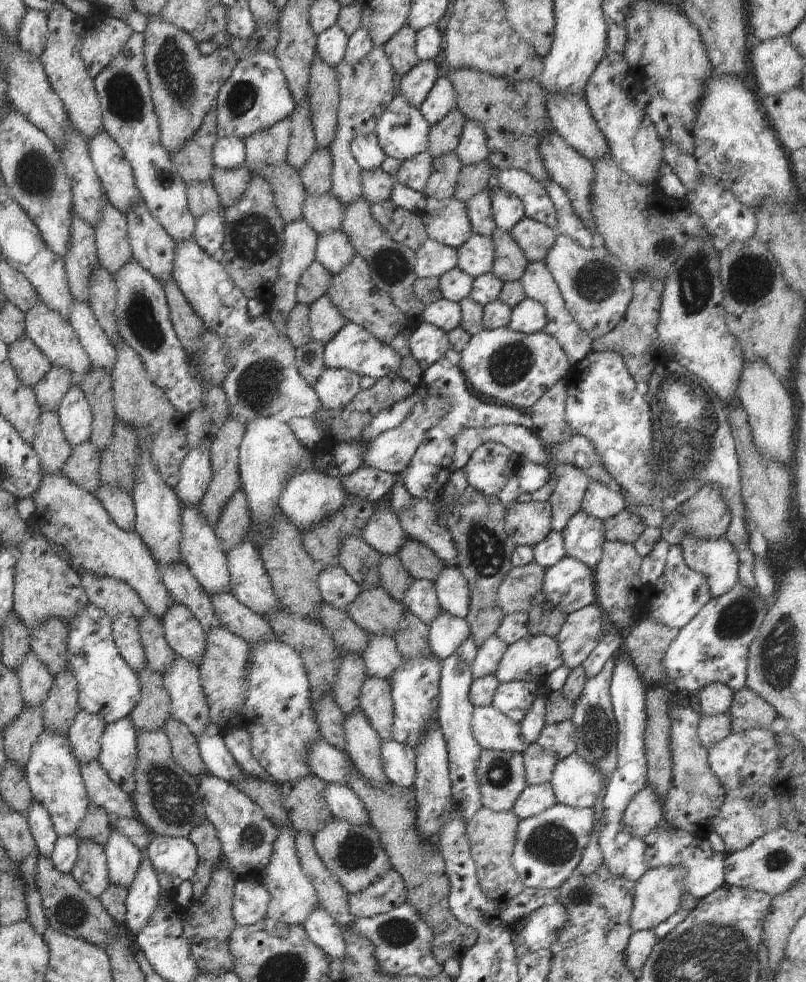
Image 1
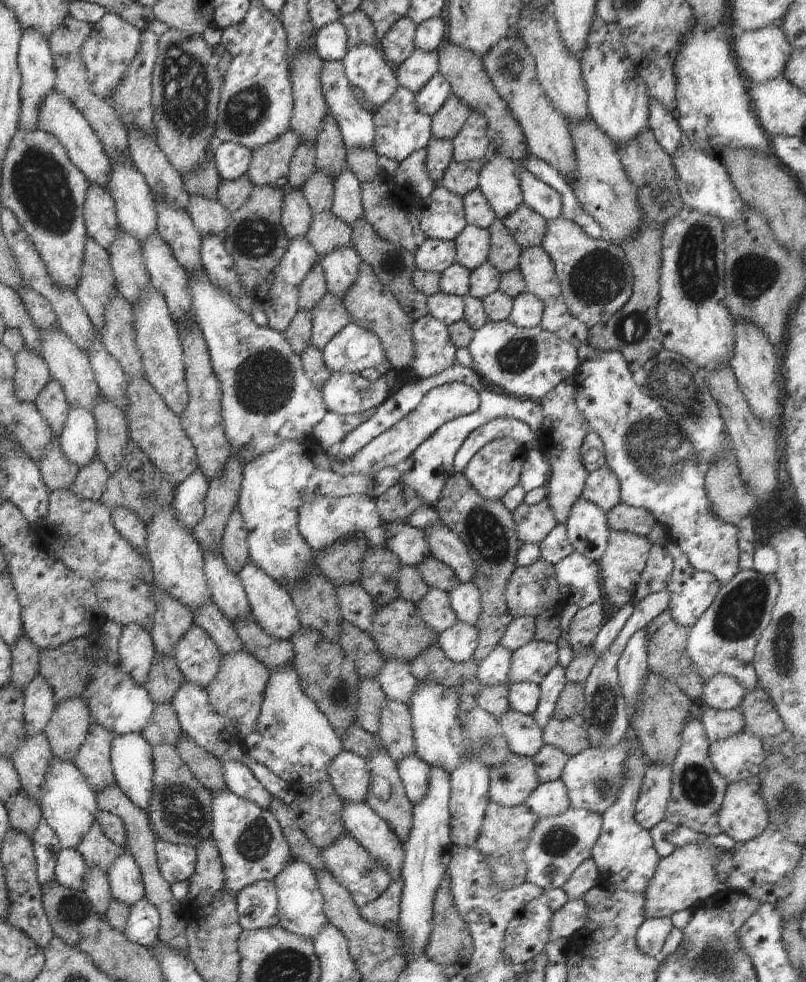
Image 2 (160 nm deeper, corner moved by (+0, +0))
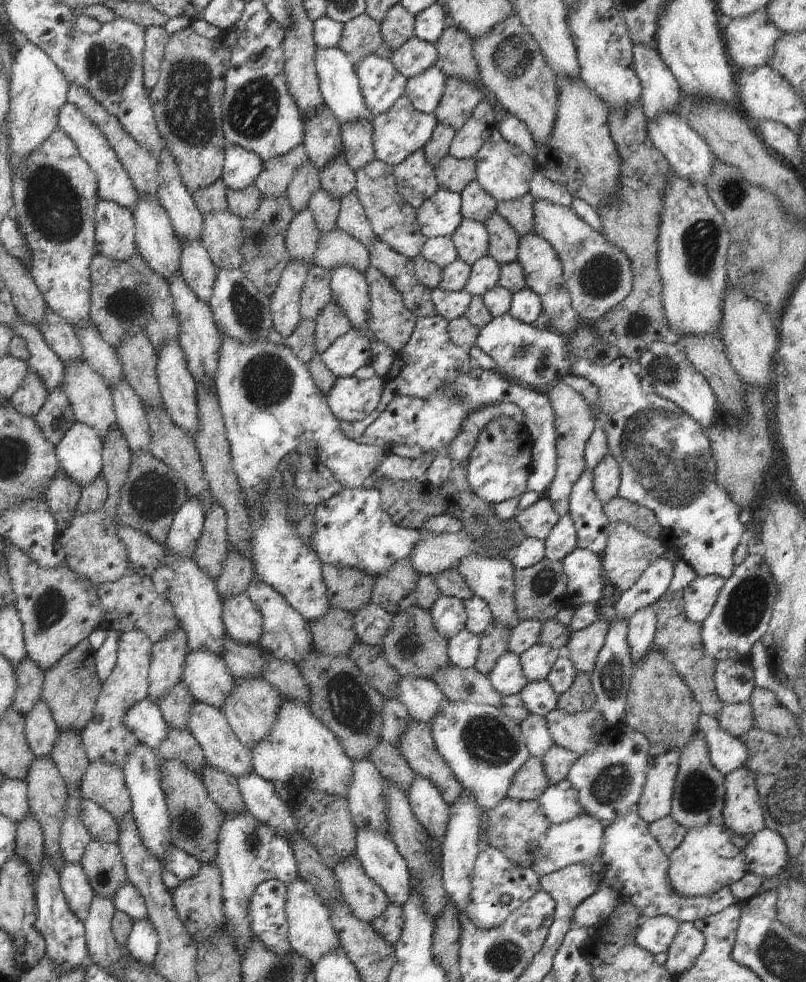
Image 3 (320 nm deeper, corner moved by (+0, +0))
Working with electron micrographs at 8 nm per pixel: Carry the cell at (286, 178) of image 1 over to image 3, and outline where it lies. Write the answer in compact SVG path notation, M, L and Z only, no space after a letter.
M310 209L295 214L285 236L290 260L314 265L319 233Z

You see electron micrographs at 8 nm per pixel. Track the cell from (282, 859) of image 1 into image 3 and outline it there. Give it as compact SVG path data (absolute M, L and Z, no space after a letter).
M298 878L287 885L285 911L288 921L288 940L294 952L305 957L313 966L330 951L341 948L341 944L332 926L327 906L323 905L315 888Z

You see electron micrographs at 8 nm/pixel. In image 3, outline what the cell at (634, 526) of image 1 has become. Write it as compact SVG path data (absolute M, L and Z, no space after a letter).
M616 495L612 500L603 504L603 509L610 522L623 522L636 527L649 537L660 538L660 523L649 508Z

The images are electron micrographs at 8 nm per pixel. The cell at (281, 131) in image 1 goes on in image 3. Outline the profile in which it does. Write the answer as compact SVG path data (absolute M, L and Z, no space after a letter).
M299 144L284 156L263 161L254 186L264 197L284 197L290 181L308 160L305 146Z

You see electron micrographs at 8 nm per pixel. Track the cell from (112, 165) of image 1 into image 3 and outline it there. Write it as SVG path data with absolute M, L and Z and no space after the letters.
M139 197L137 205L132 212L135 222L137 252L145 260L148 268L164 277L165 280L171 275L180 274L179 260L182 244L176 234L174 234L174 229L166 209L156 201L151 201L147 197L144 199Z

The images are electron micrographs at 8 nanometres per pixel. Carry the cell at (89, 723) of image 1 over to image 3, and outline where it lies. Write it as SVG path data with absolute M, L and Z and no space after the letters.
M89 762L86 772L83 774L83 779L79 786L82 798L91 800L99 804L108 814L115 818L119 824L123 822L123 818L131 814L131 798L129 790L125 785L125 778L122 769L116 768L113 765L107 765L103 762Z

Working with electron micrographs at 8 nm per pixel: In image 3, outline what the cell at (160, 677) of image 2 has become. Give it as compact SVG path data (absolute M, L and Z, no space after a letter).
M182 680L164 694L158 706L166 724L172 729L188 730L188 719L196 702L188 685Z

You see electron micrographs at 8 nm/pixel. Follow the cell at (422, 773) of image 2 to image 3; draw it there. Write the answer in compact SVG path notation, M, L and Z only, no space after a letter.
M415 774L407 797L414 816L427 835L435 837L443 845L449 821L449 806L438 789L427 778Z

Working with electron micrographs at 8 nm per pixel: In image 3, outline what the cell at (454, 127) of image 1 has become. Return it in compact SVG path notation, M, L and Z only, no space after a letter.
M447 77L445 86L443 97L433 114L437 124L445 124L457 131L485 98L476 84L462 79Z

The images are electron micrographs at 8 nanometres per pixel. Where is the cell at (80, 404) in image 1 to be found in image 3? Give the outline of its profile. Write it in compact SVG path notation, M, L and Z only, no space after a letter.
M75 423L55 446L59 466L80 487L87 487L101 474L103 442L84 423Z

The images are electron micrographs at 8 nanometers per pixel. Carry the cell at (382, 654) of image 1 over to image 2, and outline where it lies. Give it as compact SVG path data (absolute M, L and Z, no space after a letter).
M388 659L381 671L375 676L388 699L408 706L409 700L419 684L412 674L409 662Z

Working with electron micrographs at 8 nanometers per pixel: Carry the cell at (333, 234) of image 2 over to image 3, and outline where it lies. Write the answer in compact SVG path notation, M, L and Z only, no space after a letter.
M338 228L319 233L314 264L330 272L340 265L351 265L364 274L371 266L368 249Z

